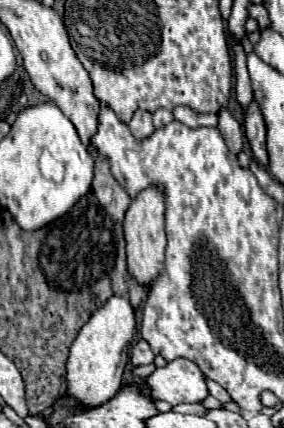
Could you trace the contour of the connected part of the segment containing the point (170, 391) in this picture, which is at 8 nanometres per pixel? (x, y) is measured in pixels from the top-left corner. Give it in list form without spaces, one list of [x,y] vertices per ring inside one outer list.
[[[176,358],[168,366],[158,368],[146,386],[154,400],[166,400],[172,406],[202,402],[210,396],[204,372],[188,358]]]

